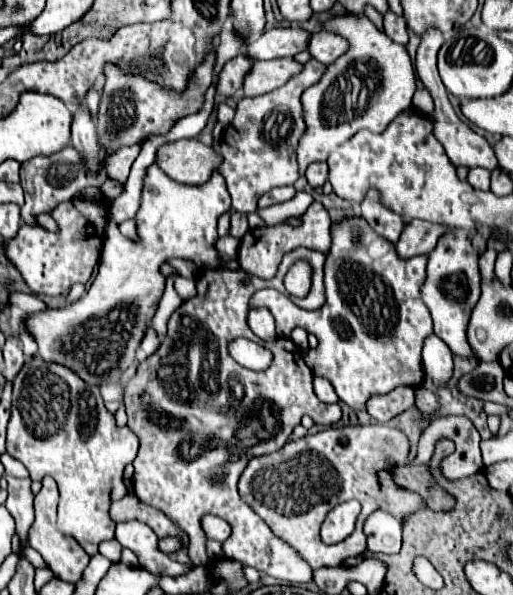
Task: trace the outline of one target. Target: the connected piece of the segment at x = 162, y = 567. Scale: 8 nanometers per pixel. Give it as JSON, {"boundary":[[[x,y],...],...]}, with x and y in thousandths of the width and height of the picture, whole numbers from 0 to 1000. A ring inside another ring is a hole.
{"boundary":[[[246,876],[246,879],[226,879],[226,909],[238,919],[257,923],[269,939],[273,950],[304,966],[355,966],[366,963],[374,956],[374,950],[366,946],[347,946],[339,939],[331,939],[327,933],[320,933],[316,926],[308,926],[304,909],[308,903],[300,899],[300,892],[269,876]]]}

